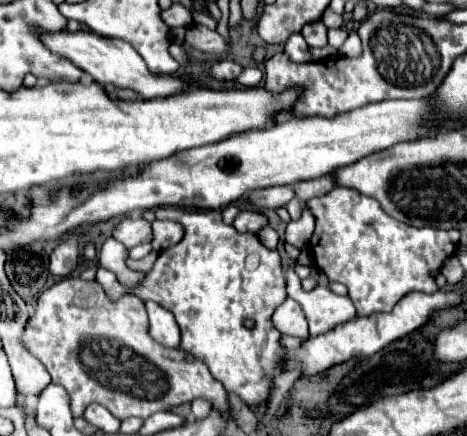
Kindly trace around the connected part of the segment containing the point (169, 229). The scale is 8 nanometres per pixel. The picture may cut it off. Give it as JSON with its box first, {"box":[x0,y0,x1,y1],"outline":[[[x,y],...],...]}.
{"box":[153,221,183,251],"outline":[[[153,221],[153,249],[155,251],[165,251],[167,247],[179,243],[183,237],[183,227],[175,221]]]}

